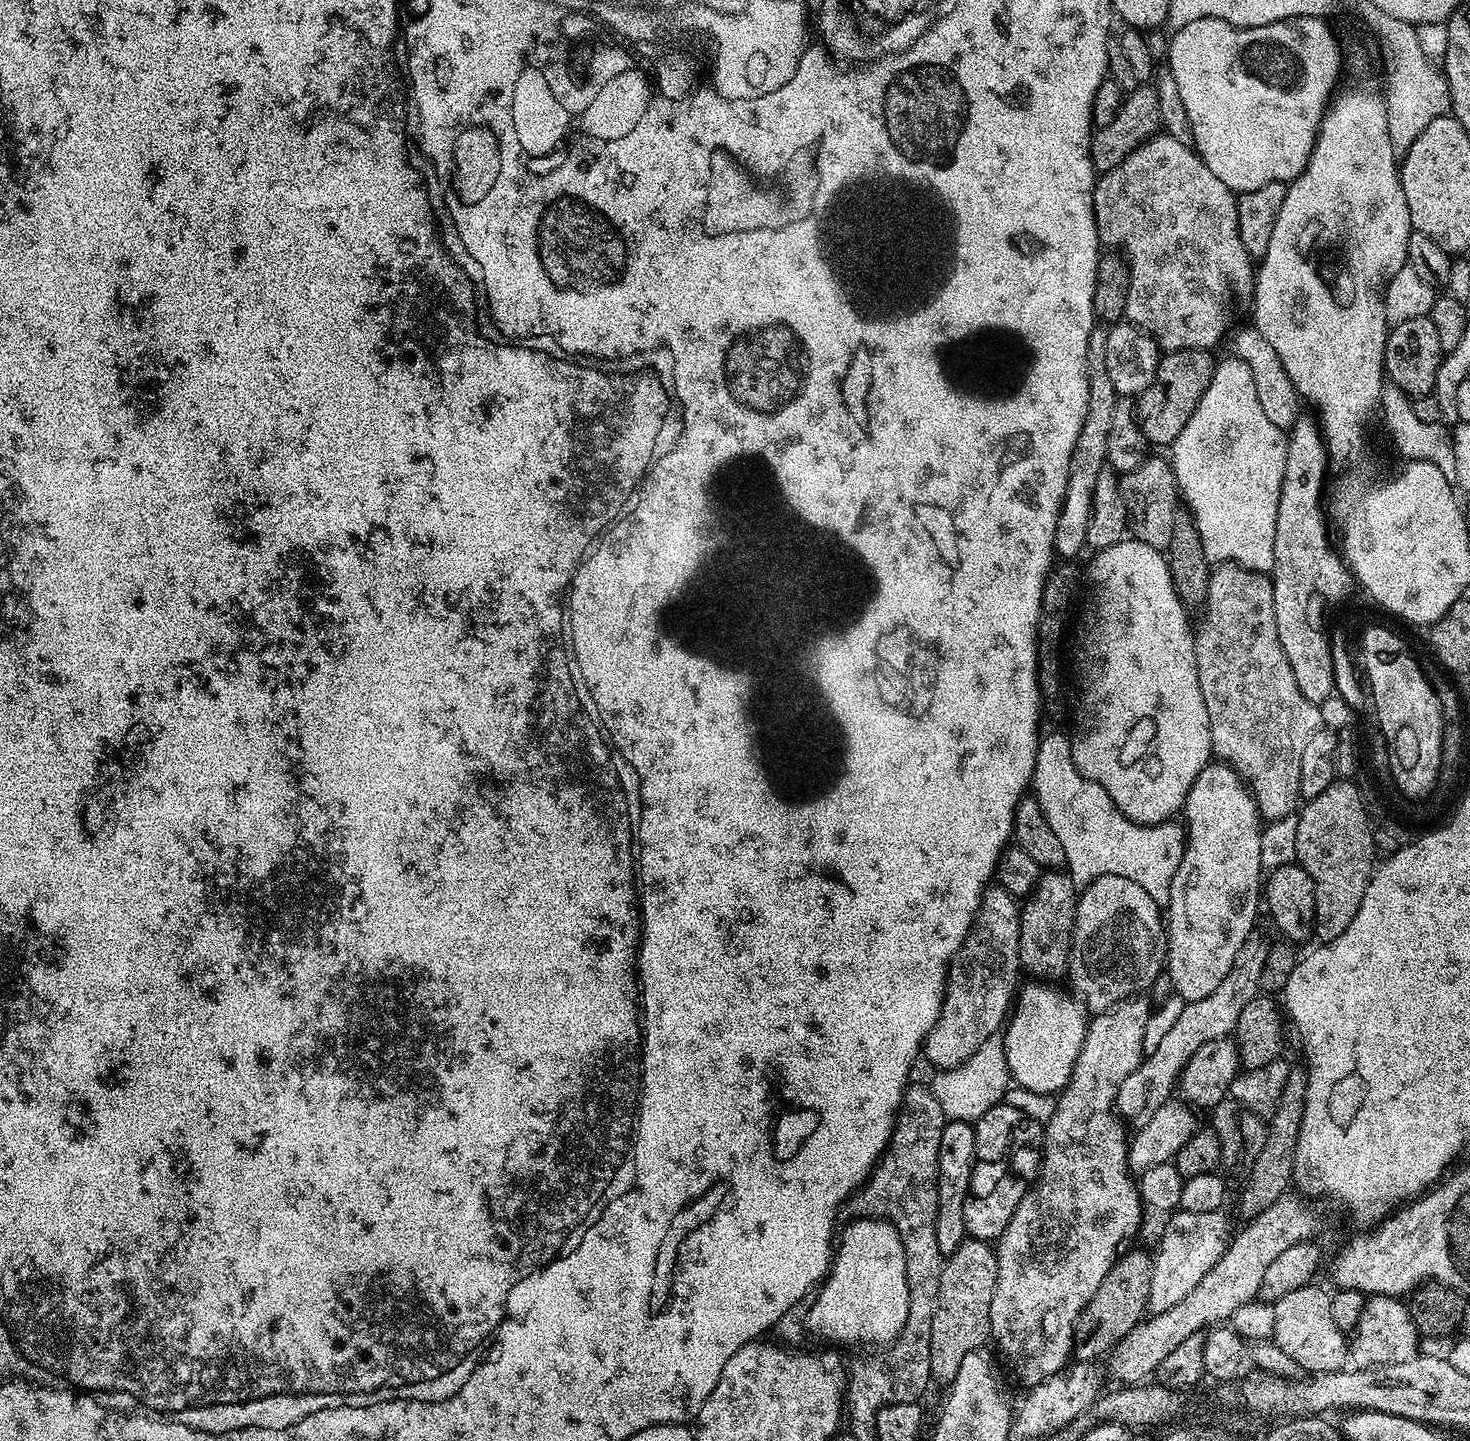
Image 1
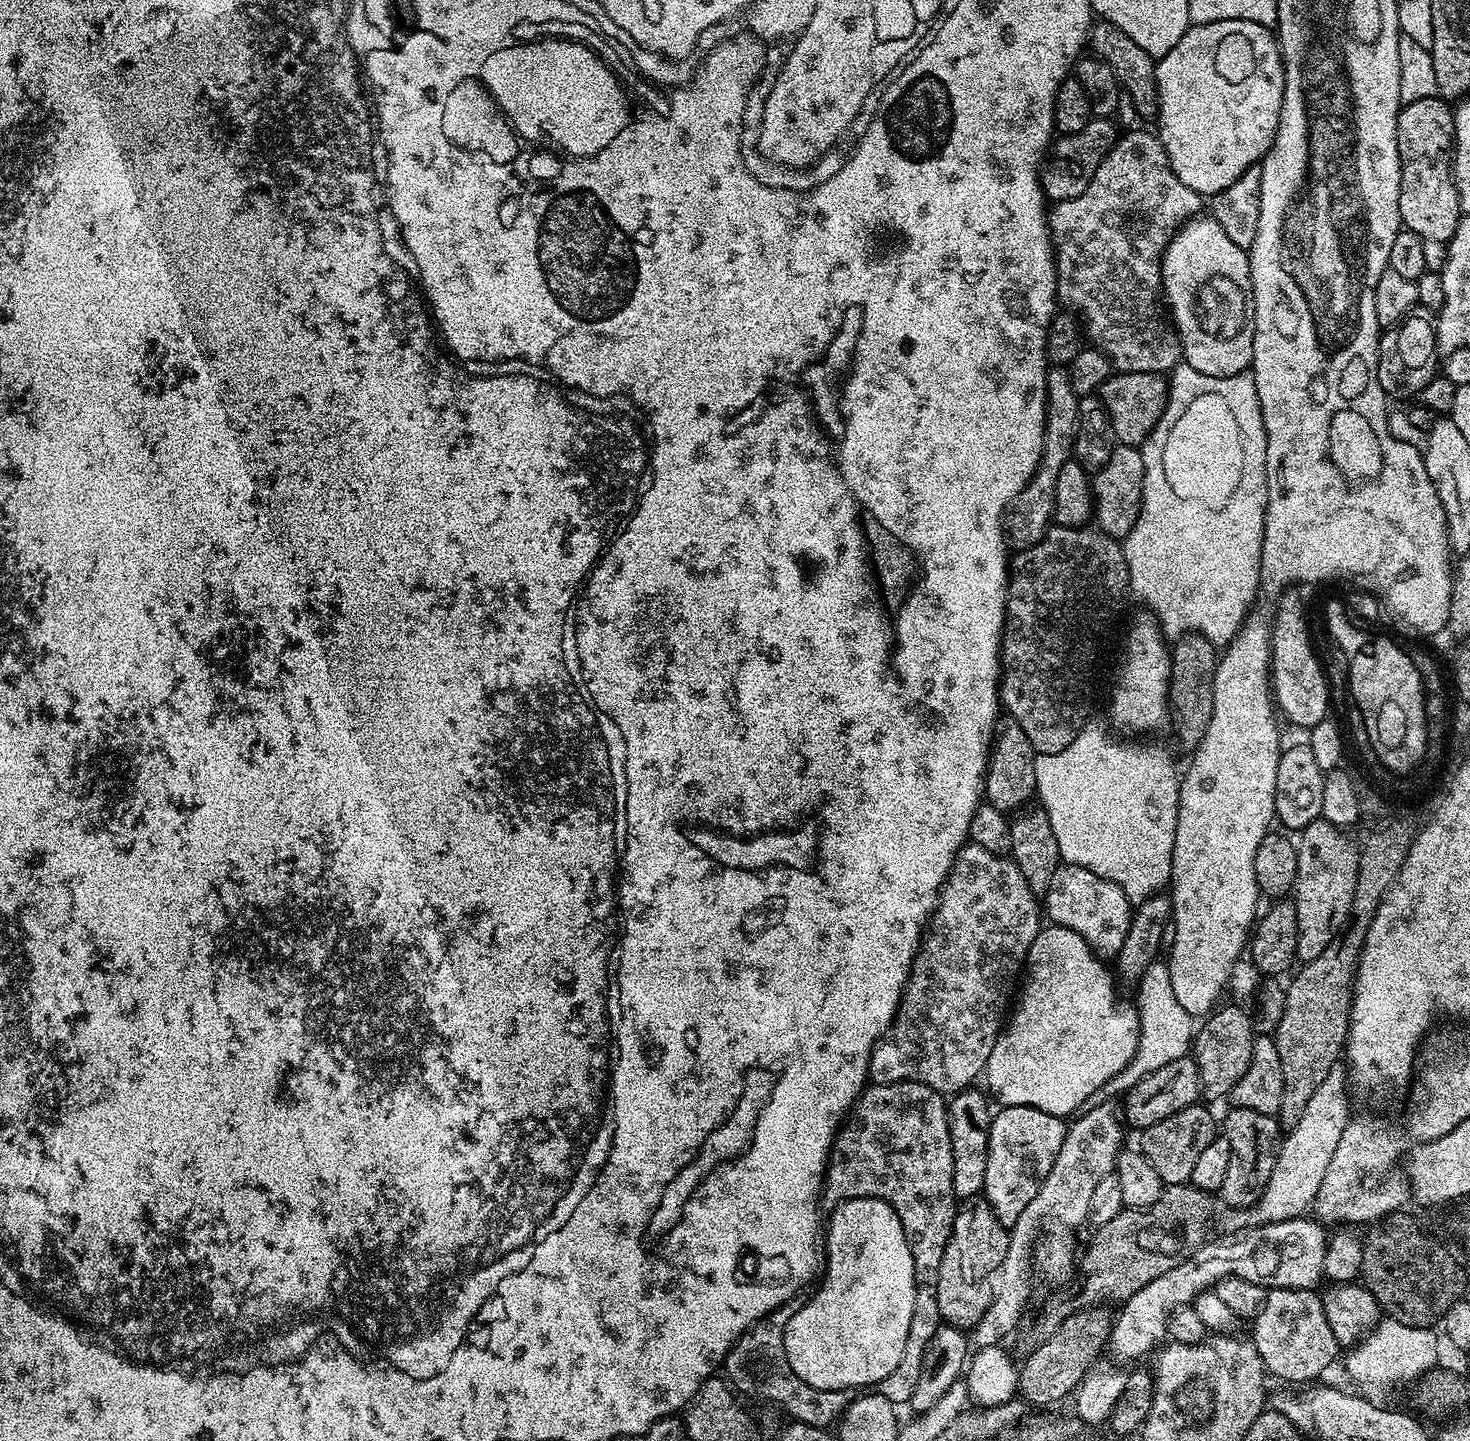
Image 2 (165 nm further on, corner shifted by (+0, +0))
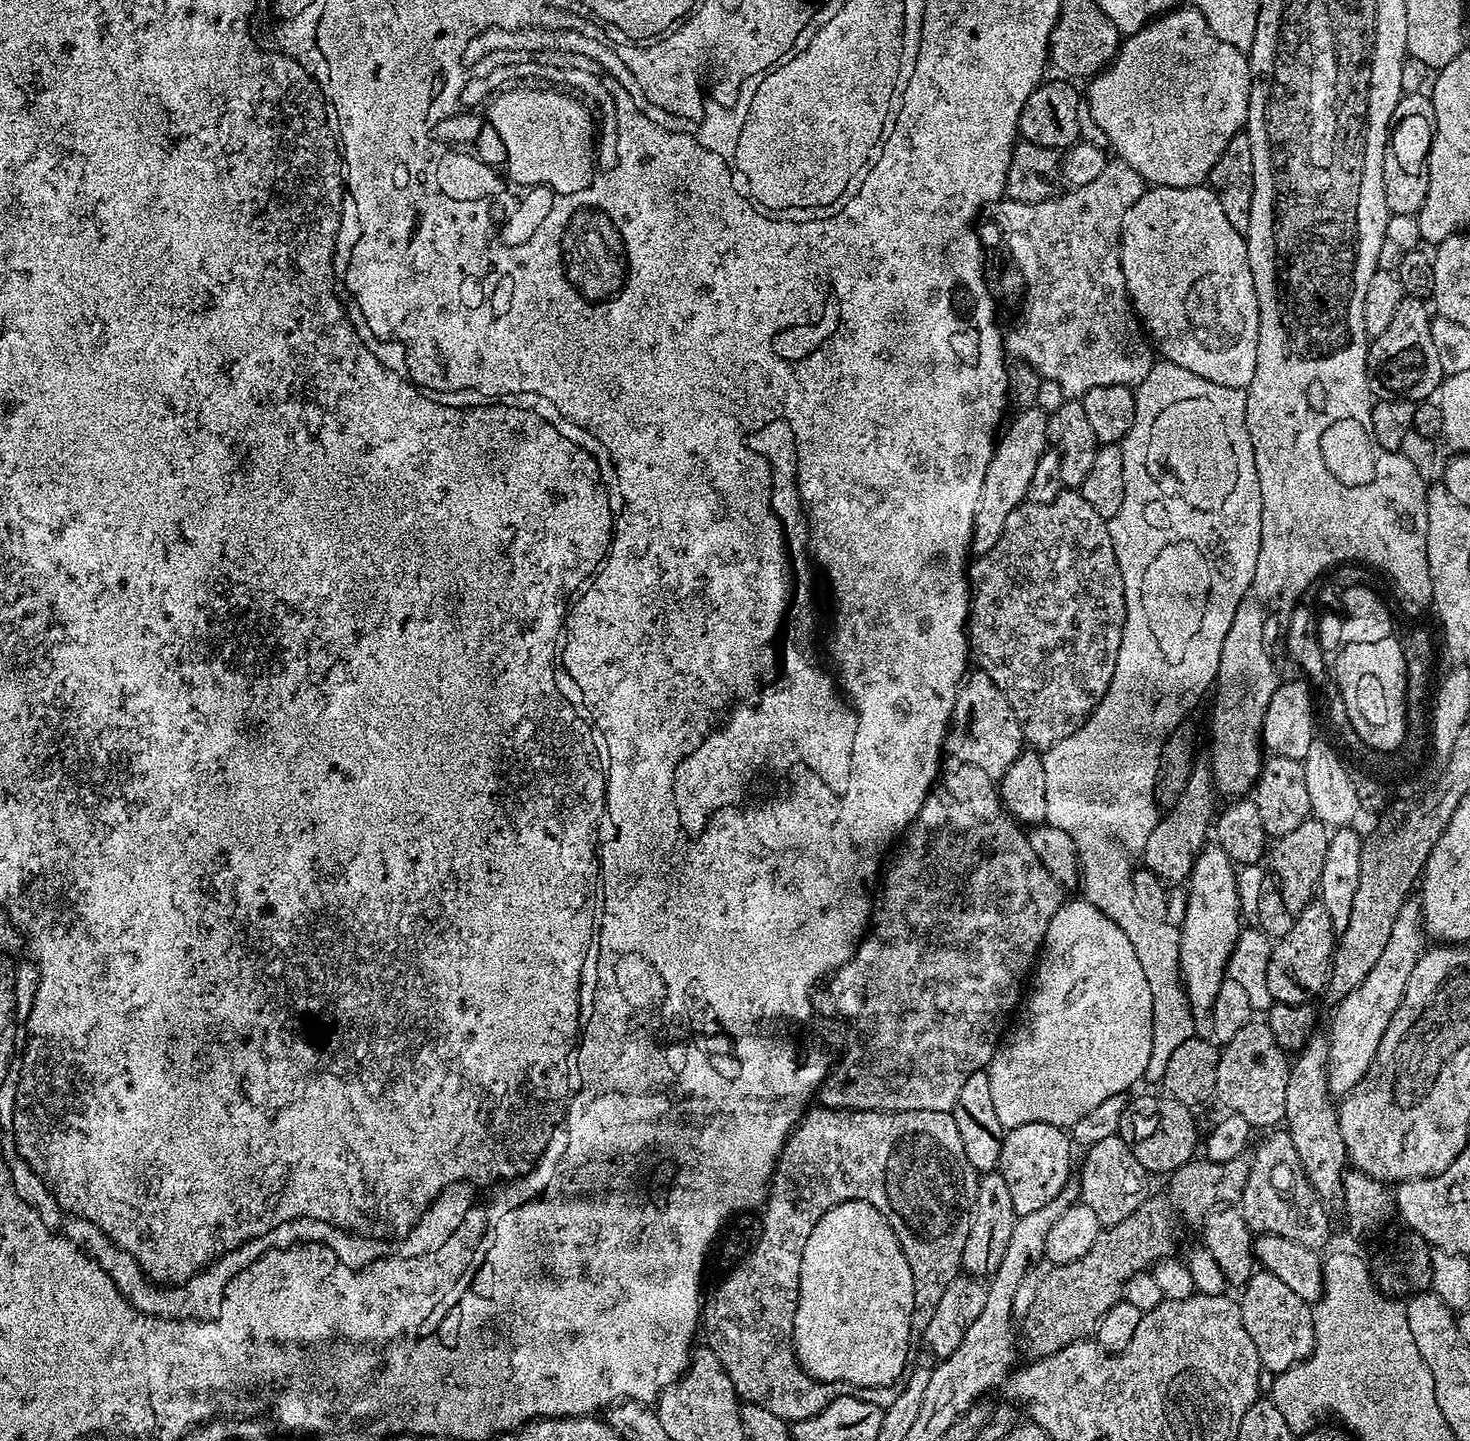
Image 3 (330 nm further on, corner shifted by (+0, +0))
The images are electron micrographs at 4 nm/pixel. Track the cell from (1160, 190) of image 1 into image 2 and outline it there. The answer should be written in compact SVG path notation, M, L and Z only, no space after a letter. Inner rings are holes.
M1128 132L1119 137L1116 145L1108 151L1104 161L1098 166L1098 170L1094 174L1094 178L1090 182L1090 186L1086 186L1086 190L1082 190L1082 194L1078 194L1078 198L1073 200L1062 200L1055 205L1056 208L1051 209L1048 216L1048 226L1052 234L1052 243L1054 245L1054 255L1056 257L1056 298L1061 305L1073 304L1078 311L1084 315L1082 319L1082 328L1093 345L1103 352L1111 367L1117 373L1121 372L1159 372L1167 373L1176 367L1182 360L1182 349L1180 346L1180 337L1177 336L1175 327L1170 319L1169 313L1166 311L1166 304L1160 295L1162 292L1162 281L1160 278L1160 258L1163 256L1168 243L1172 241L1172 236L1176 233L1177 228L1184 224L1187 220L1193 219L1201 211L1200 203L1202 197L1199 192L1190 190L1186 186L1186 182L1182 182L1182 178L1178 178L1178 174L1174 174L1174 170L1168 161L1166 150L1162 146L1159 135L1148 132Z

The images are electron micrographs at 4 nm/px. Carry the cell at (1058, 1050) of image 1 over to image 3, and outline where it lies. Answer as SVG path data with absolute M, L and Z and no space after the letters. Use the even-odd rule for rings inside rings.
M1077 898L1077 900L1065 899L1059 910L1054 914L1054 918L1050 918L1050 926L1046 930L1046 938L1040 946L1038 959L1034 965L1034 975L1030 980L1030 991L1027 993L1023 1008L1024 1021L1021 1022L1020 1029L1012 1037L1010 1037L1011 1035L1007 1037L1007 1040L1009 1039L1008 1044L1006 1040L997 1047L996 1053L992 1056L992 1060L986 1069L990 1078L994 1114L998 1114L998 1122L1002 1122L1005 1130L1026 1126L1030 1122L1053 1124L1065 1130L1071 1129L1072 1125L1078 1122L1078 1118L1090 1114L1096 1106L1106 1102L1108 1098L1124 1096L1127 1093L1127 1088L1132 1088L1139 1080L1141 1082L1145 1079L1151 1047L1154 1045L1154 1022L1152 1021L1154 1009L1149 983L1146 982L1145 973L1142 971L1140 962L1134 954L1134 948L1130 944L1130 940L1126 938L1126 934L1122 934L1118 925L1110 922L1110 918L1106 918L1106 914L1102 914L1102 910L1098 910L1089 900L1083 898Z

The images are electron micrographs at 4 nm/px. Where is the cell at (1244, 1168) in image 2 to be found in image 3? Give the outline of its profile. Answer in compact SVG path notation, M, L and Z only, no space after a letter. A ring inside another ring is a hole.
M1272 1130L1250 1156L1252 1173L1248 1176L1246 1190L1239 1198L1239 1212L1248 1221L1253 1234L1290 1238L1292 1244L1324 1250L1332 1236L1329 1210L1308 1181L1298 1150L1294 1148L1287 1130ZM1281 1131L1281 1132L1280 1132Z

